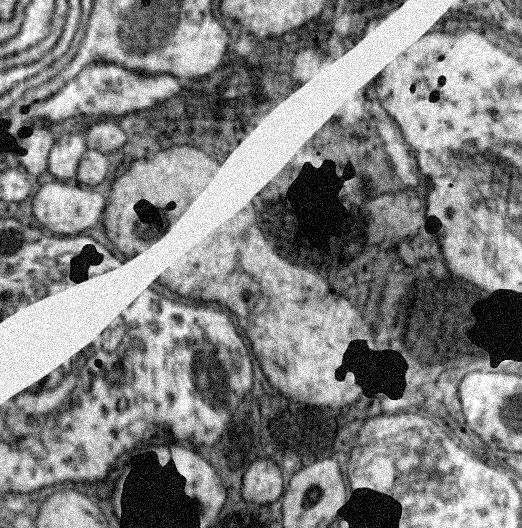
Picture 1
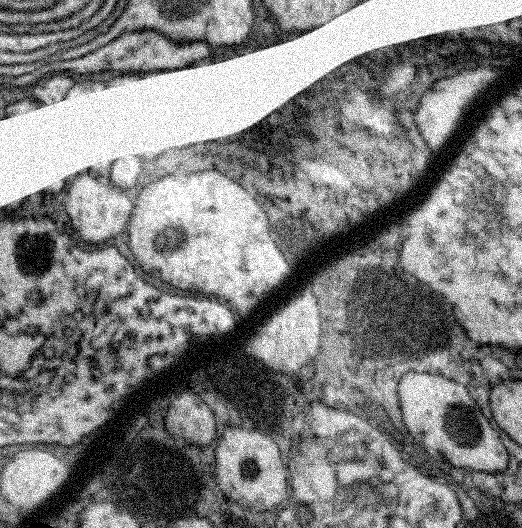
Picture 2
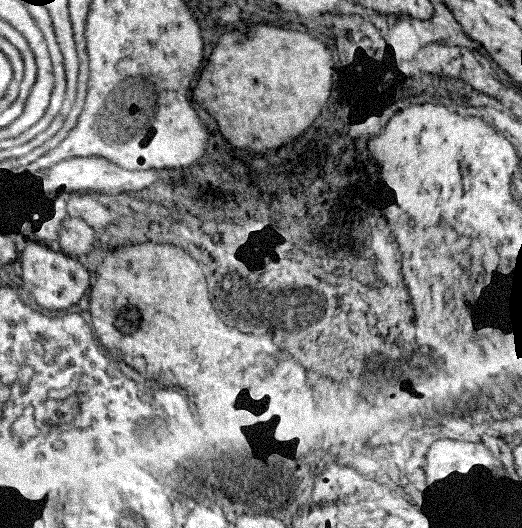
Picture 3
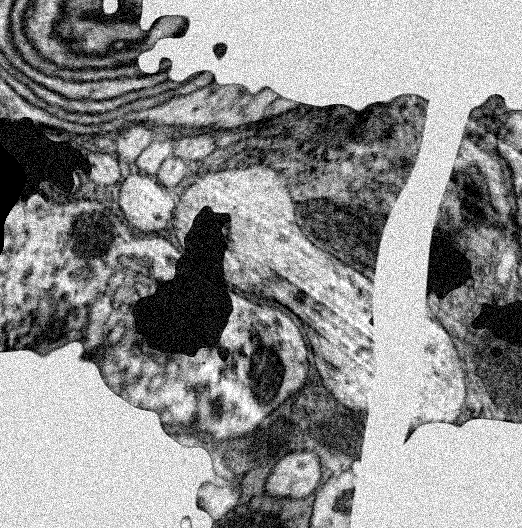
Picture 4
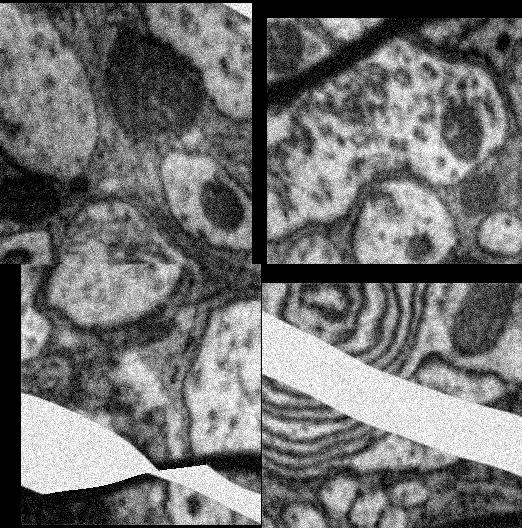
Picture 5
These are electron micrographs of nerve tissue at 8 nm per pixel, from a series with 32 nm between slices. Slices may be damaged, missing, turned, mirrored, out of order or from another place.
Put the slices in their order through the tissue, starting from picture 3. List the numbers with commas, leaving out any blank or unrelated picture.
3, 2, 1, 5, 4

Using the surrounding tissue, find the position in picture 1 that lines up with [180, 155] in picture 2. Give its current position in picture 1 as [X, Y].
[145, 141]

